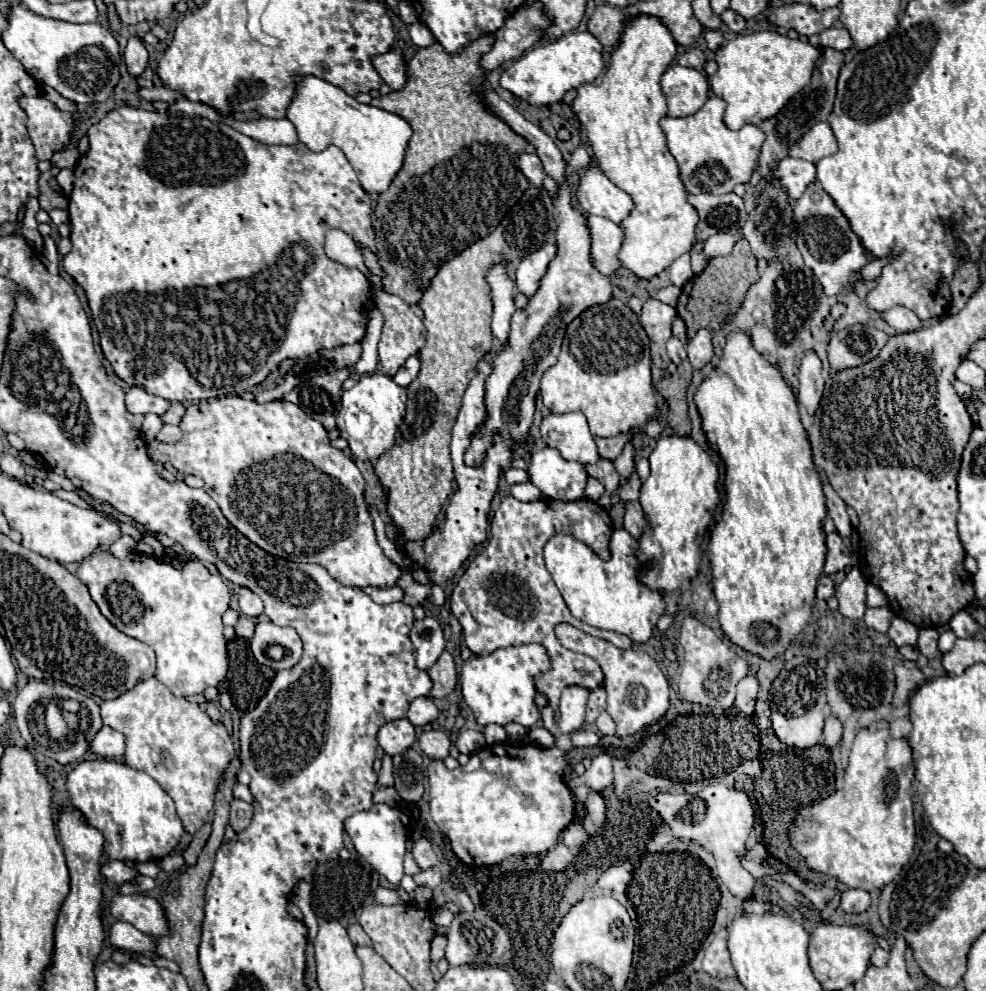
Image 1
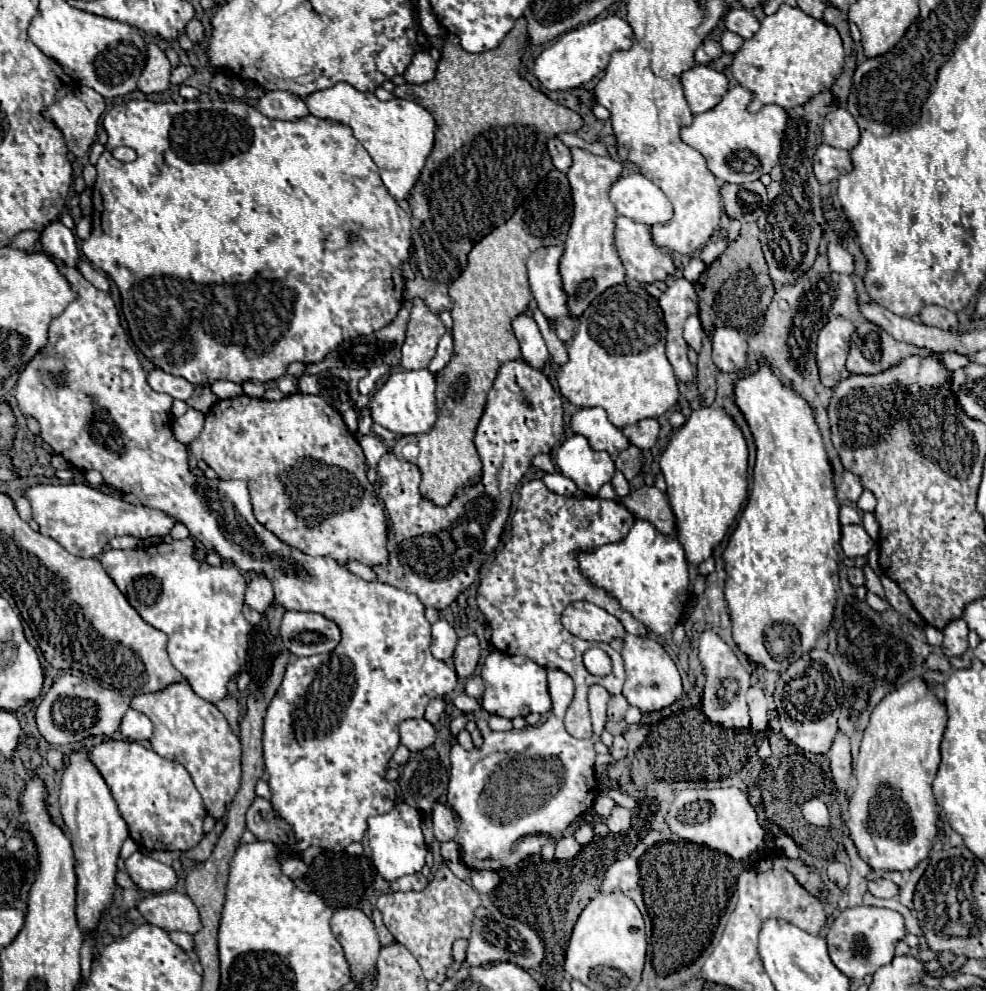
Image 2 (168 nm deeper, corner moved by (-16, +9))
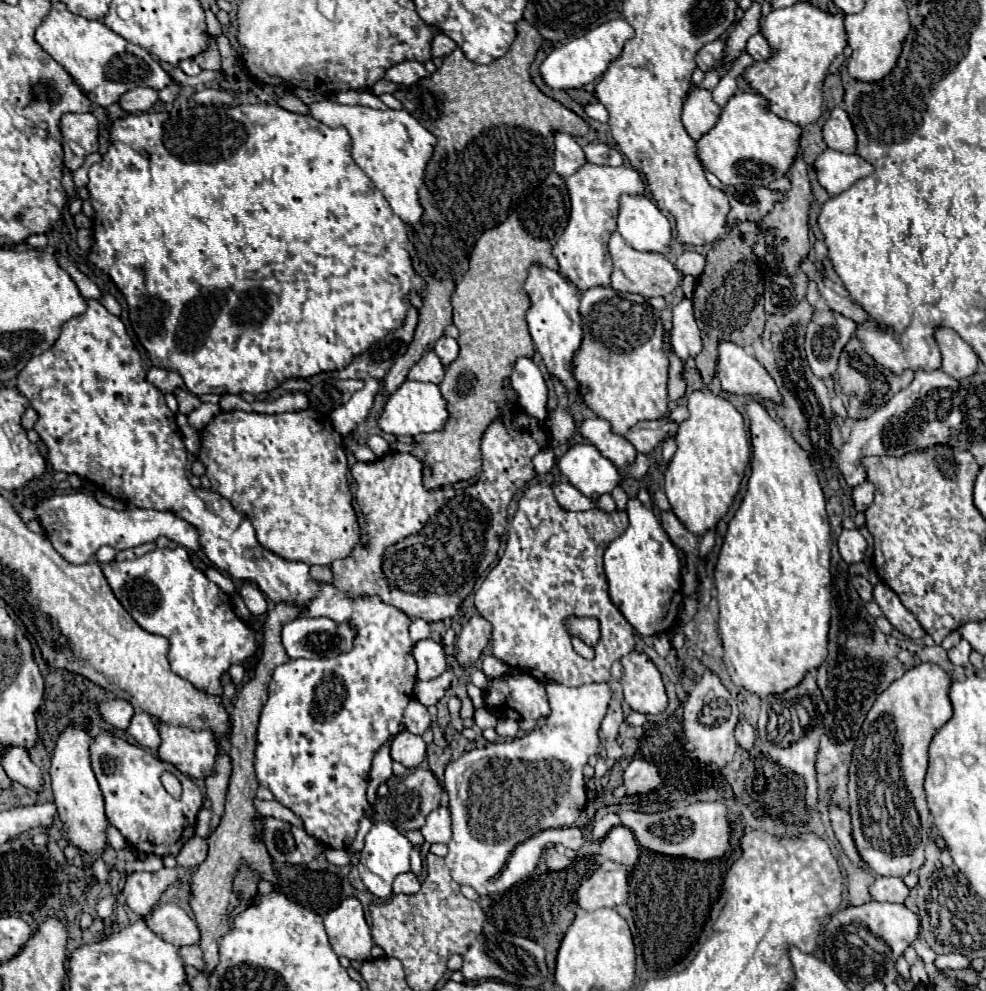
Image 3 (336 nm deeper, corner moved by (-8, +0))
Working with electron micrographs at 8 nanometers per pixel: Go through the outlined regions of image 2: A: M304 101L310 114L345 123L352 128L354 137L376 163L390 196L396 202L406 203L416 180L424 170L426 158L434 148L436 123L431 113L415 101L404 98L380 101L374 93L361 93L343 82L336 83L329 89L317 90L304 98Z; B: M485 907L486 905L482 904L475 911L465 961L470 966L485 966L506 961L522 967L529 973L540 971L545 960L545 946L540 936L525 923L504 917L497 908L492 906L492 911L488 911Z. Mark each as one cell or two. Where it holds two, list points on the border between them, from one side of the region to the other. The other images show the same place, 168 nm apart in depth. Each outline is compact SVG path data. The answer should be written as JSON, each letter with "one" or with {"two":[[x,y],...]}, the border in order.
{"A":"one","B":"one"}

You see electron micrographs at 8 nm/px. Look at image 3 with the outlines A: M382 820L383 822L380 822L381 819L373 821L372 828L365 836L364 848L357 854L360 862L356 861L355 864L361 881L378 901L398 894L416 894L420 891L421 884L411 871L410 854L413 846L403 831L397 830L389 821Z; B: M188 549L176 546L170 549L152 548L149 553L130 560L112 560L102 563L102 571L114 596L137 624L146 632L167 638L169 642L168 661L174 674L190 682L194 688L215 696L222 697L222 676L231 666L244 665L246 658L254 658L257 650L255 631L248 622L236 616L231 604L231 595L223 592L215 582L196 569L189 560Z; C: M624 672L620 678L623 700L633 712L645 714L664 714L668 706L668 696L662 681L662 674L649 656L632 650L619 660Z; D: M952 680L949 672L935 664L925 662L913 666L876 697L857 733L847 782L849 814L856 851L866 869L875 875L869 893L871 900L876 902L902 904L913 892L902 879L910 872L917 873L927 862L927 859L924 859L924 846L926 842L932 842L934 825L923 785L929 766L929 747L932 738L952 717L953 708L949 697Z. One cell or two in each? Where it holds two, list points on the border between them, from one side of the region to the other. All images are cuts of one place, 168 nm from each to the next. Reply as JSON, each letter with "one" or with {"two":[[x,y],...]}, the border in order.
{"A":{"two":[[410,871],[400,873],[393,880],[391,885],[391,892],[393,894]]},"B":"one","C":"one","D":{"two":[[875,875],[889,876],[902,878]]}}

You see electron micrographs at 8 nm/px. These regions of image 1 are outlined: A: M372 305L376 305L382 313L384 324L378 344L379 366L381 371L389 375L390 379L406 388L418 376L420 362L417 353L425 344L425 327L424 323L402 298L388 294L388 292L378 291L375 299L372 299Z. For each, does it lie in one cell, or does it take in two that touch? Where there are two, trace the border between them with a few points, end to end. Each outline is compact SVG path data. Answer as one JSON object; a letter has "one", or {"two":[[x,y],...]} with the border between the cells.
{"A":{"two":[[416,355],[412,354],[397,370],[389,375]]}}

